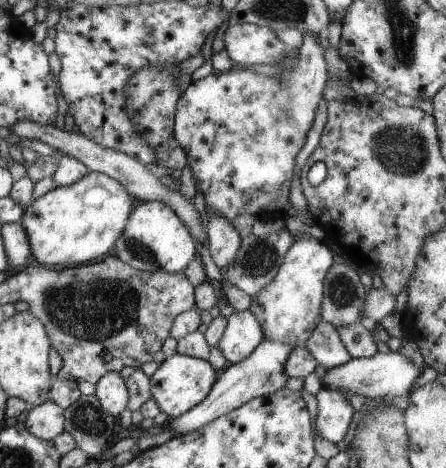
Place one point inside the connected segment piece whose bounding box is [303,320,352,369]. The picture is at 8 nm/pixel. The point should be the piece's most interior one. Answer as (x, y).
(324, 343)

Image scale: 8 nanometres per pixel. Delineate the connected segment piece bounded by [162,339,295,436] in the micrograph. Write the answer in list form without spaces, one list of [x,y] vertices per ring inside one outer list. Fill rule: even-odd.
[[[262,340],[258,346],[244,360],[228,365],[228,367],[219,373],[212,390],[208,393],[205,400],[202,400],[198,406],[194,406],[190,412],[178,416],[178,418],[169,419],[163,430],[169,429],[184,436],[192,430],[198,430],[202,426],[206,426],[208,422],[216,420],[228,412],[236,408],[240,408],[245,402],[253,398],[264,396],[276,390],[280,390],[285,386],[288,376],[285,372],[286,360],[292,354],[295,346],[292,344],[284,344],[284,342],[272,342],[272,340]]]

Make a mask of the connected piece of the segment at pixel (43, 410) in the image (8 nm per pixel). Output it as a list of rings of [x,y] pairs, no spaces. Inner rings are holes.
[[[48,400],[30,410],[24,426],[32,436],[53,441],[65,430],[64,411],[65,409],[60,408],[56,402]]]

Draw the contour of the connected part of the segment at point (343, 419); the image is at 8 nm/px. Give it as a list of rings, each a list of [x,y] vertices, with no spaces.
[[[321,389],[316,394],[318,414],[316,414],[316,432],[336,445],[345,444],[350,437],[350,424],[354,408],[345,394],[328,389]]]

